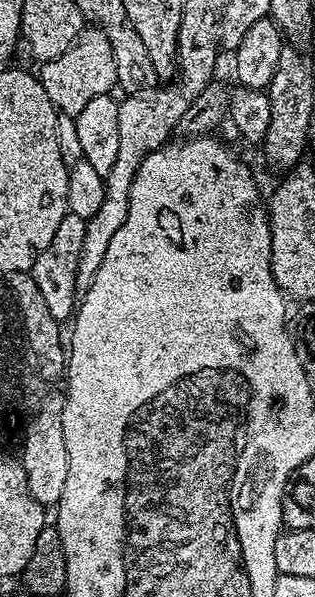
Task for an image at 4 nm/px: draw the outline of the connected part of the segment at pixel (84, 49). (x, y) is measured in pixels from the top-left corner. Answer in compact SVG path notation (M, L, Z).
M86 27L75 39L75 43L71 43L71 47L67 51L63 51L63 55L59 55L59 59L51 59L44 62L40 66L39 76L43 87L47 91L47 99L51 99L51 103L57 108L58 114L65 114L74 118L78 113L83 111L83 107L87 105L96 96L109 94L111 87L117 84L117 76L115 75L115 55L111 53L111 43L107 43L107 39L103 35L103 31L96 27Z

